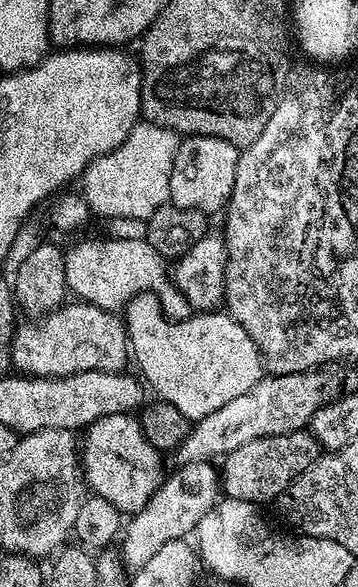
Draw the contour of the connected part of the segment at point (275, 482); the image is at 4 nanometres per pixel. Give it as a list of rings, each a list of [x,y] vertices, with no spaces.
[[[303,429],[288,432],[280,436],[258,437],[257,440],[246,441],[228,455],[223,456],[220,472],[220,486],[223,494],[229,499],[246,501],[257,505],[265,505],[271,501],[279,500],[281,493],[289,487],[303,471],[310,469],[310,465],[316,462],[322,454],[322,448],[316,441],[311,430]]]

